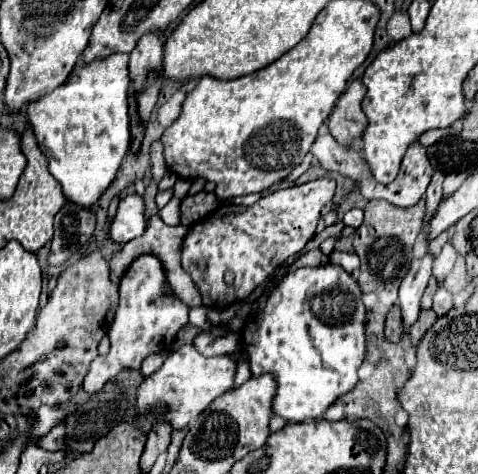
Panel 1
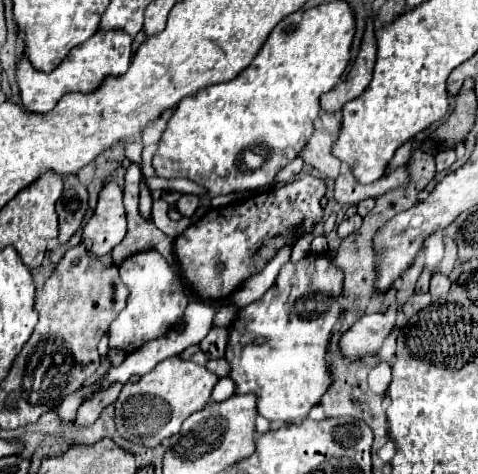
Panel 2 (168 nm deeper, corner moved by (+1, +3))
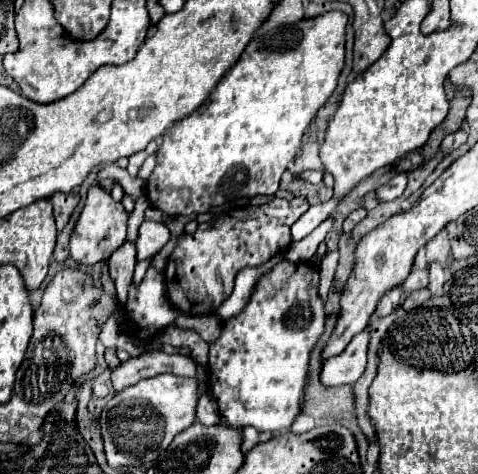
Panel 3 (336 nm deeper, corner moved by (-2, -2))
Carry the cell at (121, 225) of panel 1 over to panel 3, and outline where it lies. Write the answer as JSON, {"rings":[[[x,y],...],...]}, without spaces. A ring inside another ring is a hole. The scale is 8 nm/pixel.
{"rings":[[[91,186],[87,192],[85,206],[71,232],[71,240],[69,240],[71,258],[77,264],[87,264],[87,266],[107,260],[125,242],[125,220],[127,220],[127,212],[123,204],[115,202],[105,188]]]}

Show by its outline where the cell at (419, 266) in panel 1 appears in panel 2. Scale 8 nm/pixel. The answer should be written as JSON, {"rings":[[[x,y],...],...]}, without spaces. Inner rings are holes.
{"rings":[[[394,301],[386,313],[368,313],[362,319],[358,319],[340,339],[340,349],[348,357],[358,357],[364,353],[378,351],[388,337],[388,333],[396,325],[398,315],[398,301]]]}

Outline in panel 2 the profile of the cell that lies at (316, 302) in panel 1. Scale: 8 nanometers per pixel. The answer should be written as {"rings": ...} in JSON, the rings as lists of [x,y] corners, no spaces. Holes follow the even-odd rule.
{"rings":[[[310,253],[298,263],[286,263],[276,279],[276,283],[266,291],[266,295],[238,311],[238,319],[230,325],[230,341],[226,347],[226,359],[232,363],[230,377],[236,383],[238,393],[258,395],[258,415],[268,421],[300,421],[308,417],[310,409],[320,403],[322,395],[332,387],[332,371],[328,365],[328,343],[332,329],[342,315],[342,283],[344,273],[332,261],[330,255]],[[256,339],[264,343],[256,345]]]}

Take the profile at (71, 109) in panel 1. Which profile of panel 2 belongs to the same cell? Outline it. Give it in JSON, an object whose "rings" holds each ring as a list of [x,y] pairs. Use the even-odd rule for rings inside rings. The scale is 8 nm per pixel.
{"rings":[[[98,31],[92,39],[84,41],[84,45],[74,47],[70,55],[52,71],[40,73],[30,67],[26,59],[22,59],[16,67],[16,81],[20,87],[22,105],[32,113],[46,113],[56,107],[56,103],[66,93],[94,93],[106,77],[120,77],[128,71],[132,59],[132,37],[122,31]]]}

